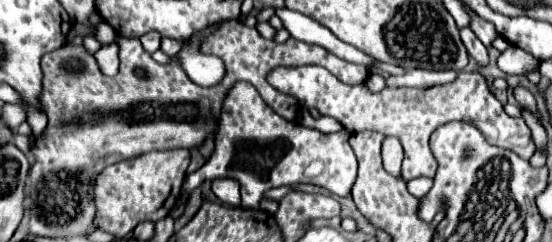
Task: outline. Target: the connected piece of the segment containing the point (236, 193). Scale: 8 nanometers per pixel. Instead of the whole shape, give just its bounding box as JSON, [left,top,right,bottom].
[224,178,240,206]

